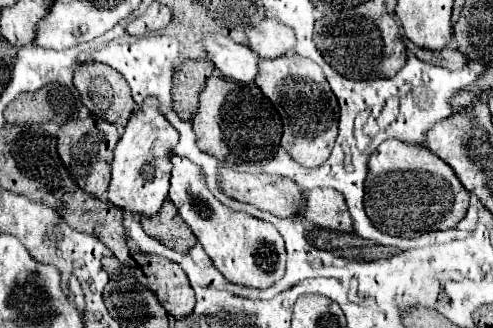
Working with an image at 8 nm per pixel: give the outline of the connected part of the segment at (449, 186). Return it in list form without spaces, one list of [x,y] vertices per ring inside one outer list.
[[[384,141],[370,157],[370,173],[366,177],[364,205],[368,217],[380,231],[400,237],[416,237],[424,231],[452,229],[466,215],[470,193],[462,189],[454,169],[442,163],[436,153],[424,145]]]

